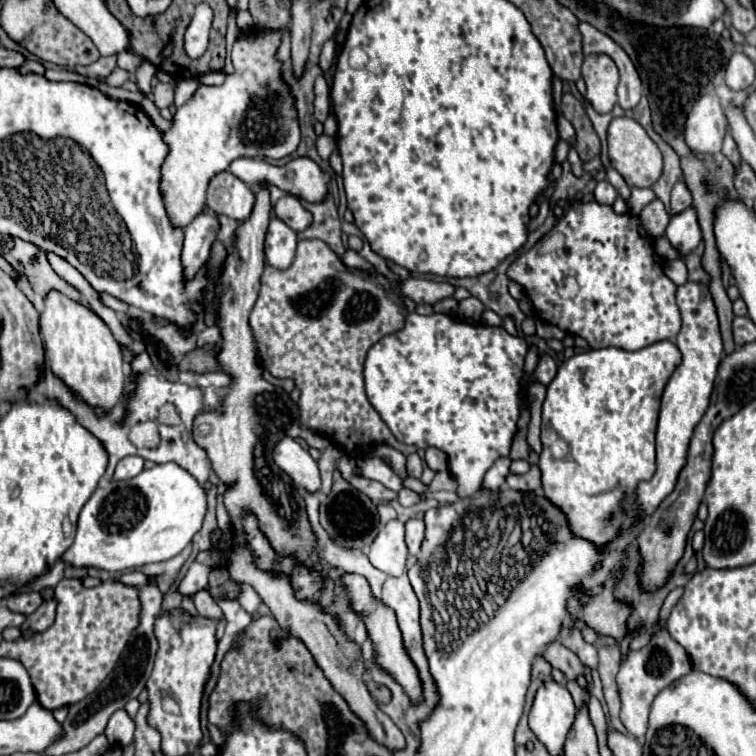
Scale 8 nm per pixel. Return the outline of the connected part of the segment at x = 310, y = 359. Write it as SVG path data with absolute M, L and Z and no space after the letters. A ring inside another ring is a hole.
M320 239L298 241L298 251L290 269L280 271L270 265L264 267L262 287L258 301L250 313L250 327L256 339L256 351L266 371L274 377L290 377L296 387L302 389L302 425L320 435L330 437L348 457L362 457L372 445L390 445L404 455L416 451L390 433L376 409L370 405L364 393L364 359L374 343L382 337L396 333L404 327L406 307L400 295L400 283L384 277L382 273L366 273L360 269L348 269L340 257Z

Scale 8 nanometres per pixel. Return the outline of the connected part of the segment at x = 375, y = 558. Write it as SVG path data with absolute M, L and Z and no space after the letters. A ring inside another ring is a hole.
M388 521L368 549L368 559L374 567L388 575L402 575L406 571L408 549L404 543L404 523Z

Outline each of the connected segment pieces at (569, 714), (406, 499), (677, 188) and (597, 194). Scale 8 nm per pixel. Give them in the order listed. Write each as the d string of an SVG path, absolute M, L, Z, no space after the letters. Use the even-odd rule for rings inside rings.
M550 681L538 689L528 721L538 741L544 743L552 755L560 755L574 717L576 707L568 689L556 681Z
M402 489L402 491L398 493L398 499L400 499L400 503L402 503L404 507L410 507L410 505L416 505L416 503L422 501L420 493L416 493L416 491L412 491L412 489Z
M680 179L672 189L672 215L676 211L684 211L684 207L690 207L690 205L692 205L692 193L690 193L686 181Z
M600 181L600 183L596 185L596 189L594 189L594 199L596 199L598 203L612 205L612 203L616 201L616 197L618 197L618 193L616 193L616 189L614 189L608 181Z

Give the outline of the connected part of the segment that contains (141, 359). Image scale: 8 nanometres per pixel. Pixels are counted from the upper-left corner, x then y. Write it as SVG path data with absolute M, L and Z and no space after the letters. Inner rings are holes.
M146 351L138 353L138 355L132 359L132 363L130 363L132 373L144 373L144 371L148 371L148 367L150 367L150 365L152 365L152 363L150 363L150 357L148 357L148 353L146 353Z

